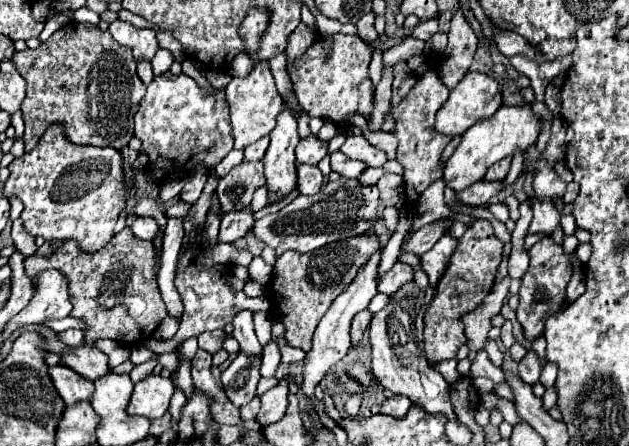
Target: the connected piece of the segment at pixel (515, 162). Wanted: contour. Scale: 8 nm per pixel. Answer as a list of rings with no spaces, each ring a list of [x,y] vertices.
[[[516,153],[516,155],[514,155],[514,159],[512,159],[512,169],[510,169],[508,177],[504,179],[504,189],[506,189],[510,183],[514,183],[514,181],[518,179],[518,175],[522,173],[522,159],[524,159],[524,153]]]

